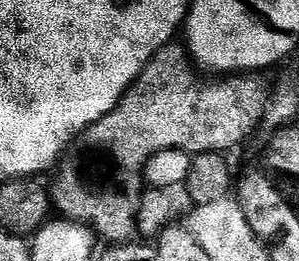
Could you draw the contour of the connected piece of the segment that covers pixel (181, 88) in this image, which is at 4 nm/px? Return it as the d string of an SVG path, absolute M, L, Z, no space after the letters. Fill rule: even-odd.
M178 43L167 45L144 67L130 90L119 99L117 107L104 115L104 119L91 125L81 134L80 140L70 142L53 170L54 182L48 185L53 208L57 212L59 209L62 212L59 214L65 220L93 230L101 240L103 237L106 243L133 242L138 233L138 202L144 192L146 164L148 159L152 159L152 155L173 149L191 155L225 154L226 149L234 149L237 145L244 144L253 135L254 128L259 122L263 122L268 108L268 93L258 89L253 76L236 75L231 79L219 80L222 81L219 85L208 85L204 81L198 81L197 75L199 76L188 60L187 50ZM82 165L90 172L90 189L82 189Z

